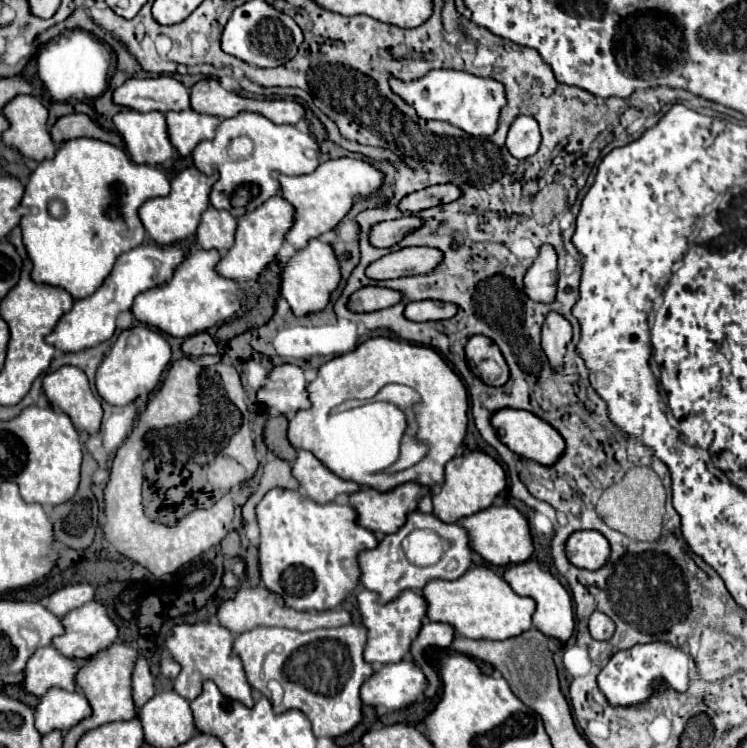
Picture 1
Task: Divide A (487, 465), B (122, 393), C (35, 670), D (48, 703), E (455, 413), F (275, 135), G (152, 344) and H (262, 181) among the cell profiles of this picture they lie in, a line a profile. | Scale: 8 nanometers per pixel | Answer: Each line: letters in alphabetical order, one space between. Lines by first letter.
A
B G
C
D
E
F H

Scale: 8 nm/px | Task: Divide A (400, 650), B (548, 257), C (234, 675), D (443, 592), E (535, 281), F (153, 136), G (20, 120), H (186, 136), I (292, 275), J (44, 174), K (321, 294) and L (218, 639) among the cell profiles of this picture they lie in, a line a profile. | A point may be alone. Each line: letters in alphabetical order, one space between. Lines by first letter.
A
B E
C L
D
F
G
H
I K
J

